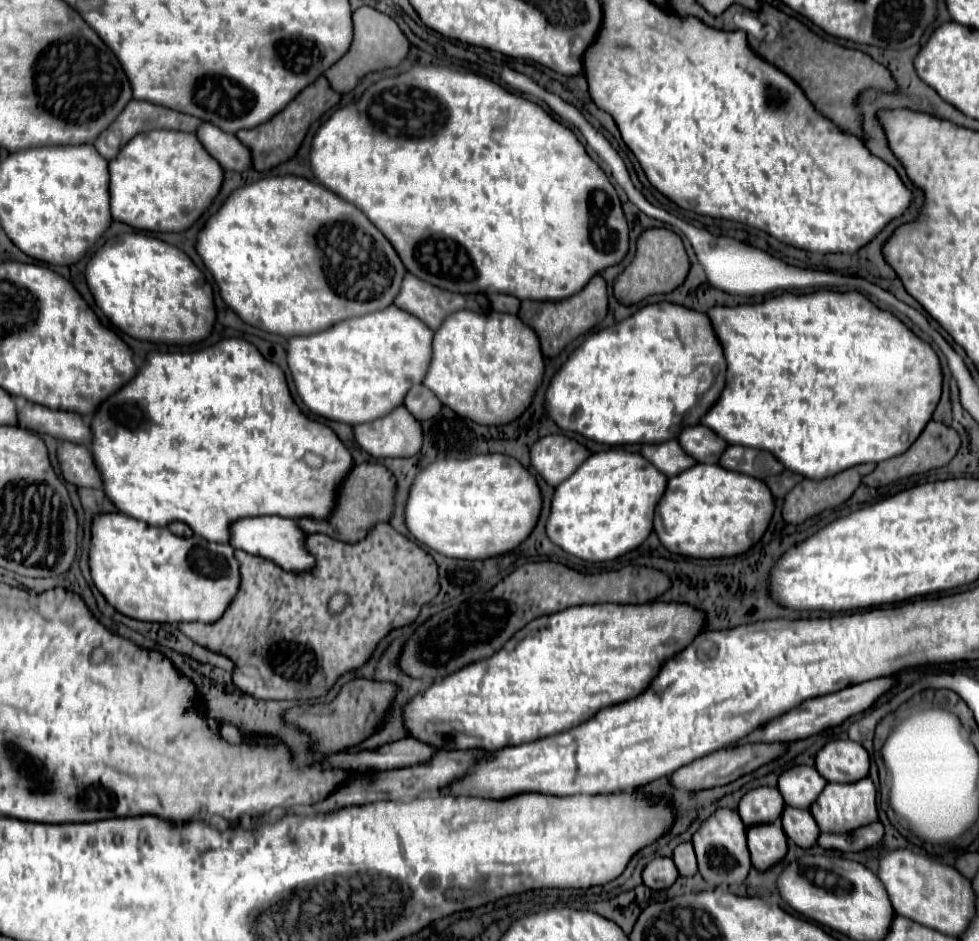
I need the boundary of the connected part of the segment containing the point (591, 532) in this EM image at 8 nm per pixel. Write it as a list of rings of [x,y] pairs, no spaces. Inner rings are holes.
[[[607,449],[601,453],[593,453],[575,471],[573,477],[563,481],[555,489],[551,515],[547,521],[547,535],[563,551],[585,561],[609,561],[621,557],[623,553],[639,547],[653,531],[655,507],[663,497],[665,487],[667,487],[667,477],[657,467],[653,467],[653,463],[649,465],[641,453],[629,453],[623,449]]]

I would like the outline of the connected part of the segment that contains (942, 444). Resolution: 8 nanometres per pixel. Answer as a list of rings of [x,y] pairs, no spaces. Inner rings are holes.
[[[929,421],[925,431],[919,435],[919,439],[903,453],[903,455],[897,455],[889,461],[881,461],[877,465],[877,469],[869,475],[865,475],[863,479],[863,485],[869,485],[869,487],[883,487],[887,483],[893,483],[897,479],[903,479],[903,477],[909,477],[909,475],[917,475],[917,473],[925,473],[929,469],[937,469],[937,467],[943,467],[947,465],[959,451],[961,447],[961,437],[955,429],[939,423],[939,421]]]

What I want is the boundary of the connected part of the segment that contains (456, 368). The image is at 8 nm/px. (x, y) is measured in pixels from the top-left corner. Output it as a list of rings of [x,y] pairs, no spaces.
[[[457,311],[435,331],[433,359],[423,385],[461,417],[479,425],[505,425],[529,409],[543,373],[539,337],[517,315]]]

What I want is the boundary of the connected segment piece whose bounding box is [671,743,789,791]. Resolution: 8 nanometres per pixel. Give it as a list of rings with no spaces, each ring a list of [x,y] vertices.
[[[747,743],[747,745],[739,745],[739,747],[737,745],[735,747],[725,747],[725,749],[719,749],[711,755],[705,755],[705,757],[697,759],[695,763],[689,763],[689,765],[681,767],[677,773],[673,773],[671,783],[677,789],[687,789],[687,791],[701,791],[701,789],[709,789],[709,787],[727,785],[727,783],[739,779],[741,775],[753,773],[761,765],[779,759],[787,749],[789,749],[789,743]]]

